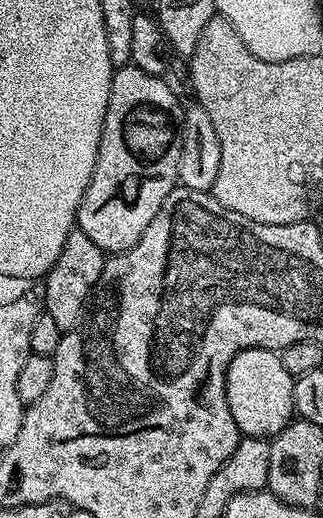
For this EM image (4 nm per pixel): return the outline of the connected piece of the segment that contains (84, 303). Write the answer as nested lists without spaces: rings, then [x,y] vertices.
[[[74,228],[67,235],[67,243],[63,243],[63,251],[59,251],[59,259],[55,259],[51,271],[43,278],[43,309],[55,319],[56,325],[63,331],[74,329],[87,312],[91,294],[97,287],[97,280],[105,266],[107,254],[83,231]]]

